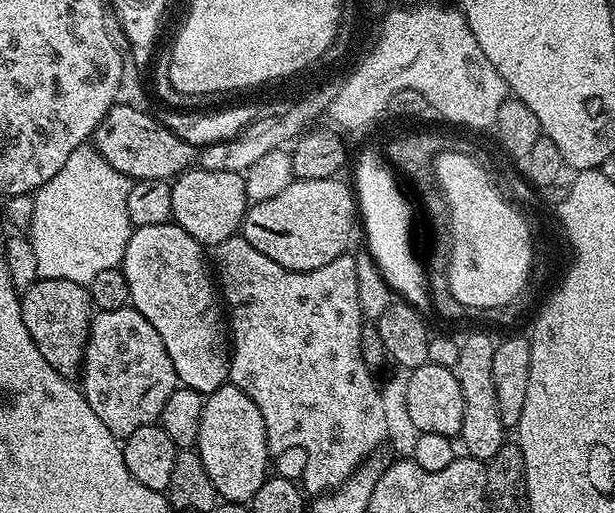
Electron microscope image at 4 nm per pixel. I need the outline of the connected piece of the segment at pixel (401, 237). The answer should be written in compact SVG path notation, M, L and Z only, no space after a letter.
M365 148L357 156L353 168L353 189L357 210L367 236L367 248L380 268L385 281L400 299L422 314L432 309L432 297L424 268L411 242L411 206L401 190L400 179L380 149Z

